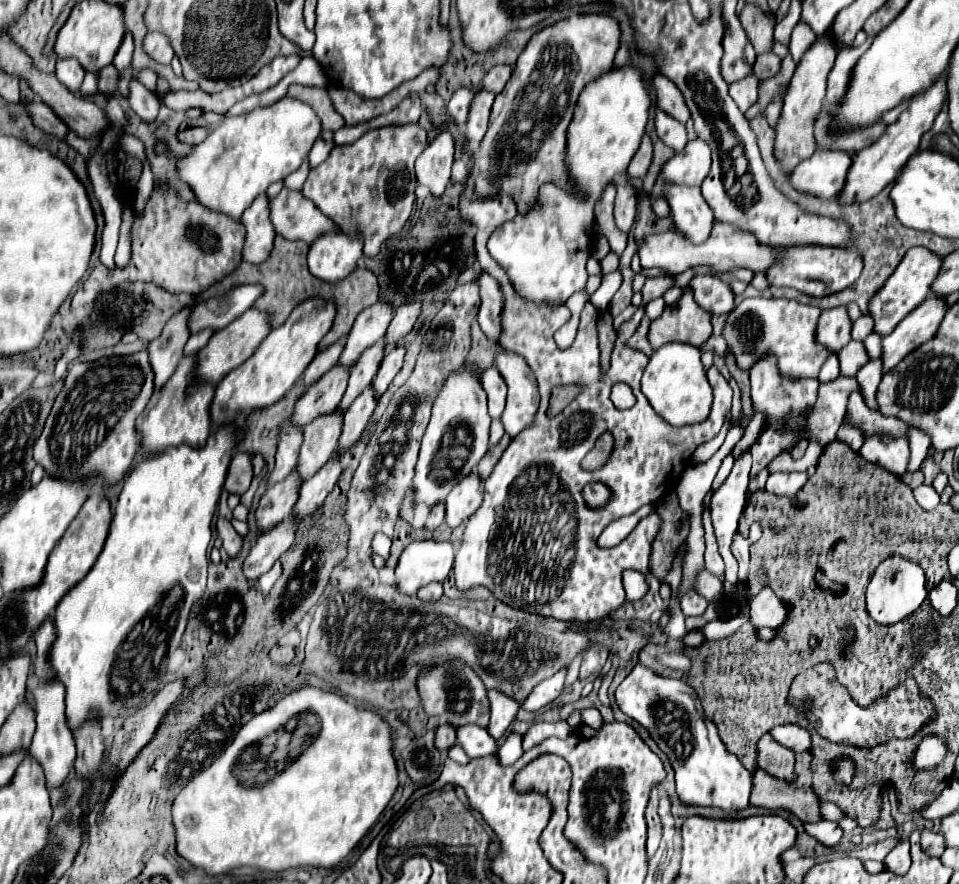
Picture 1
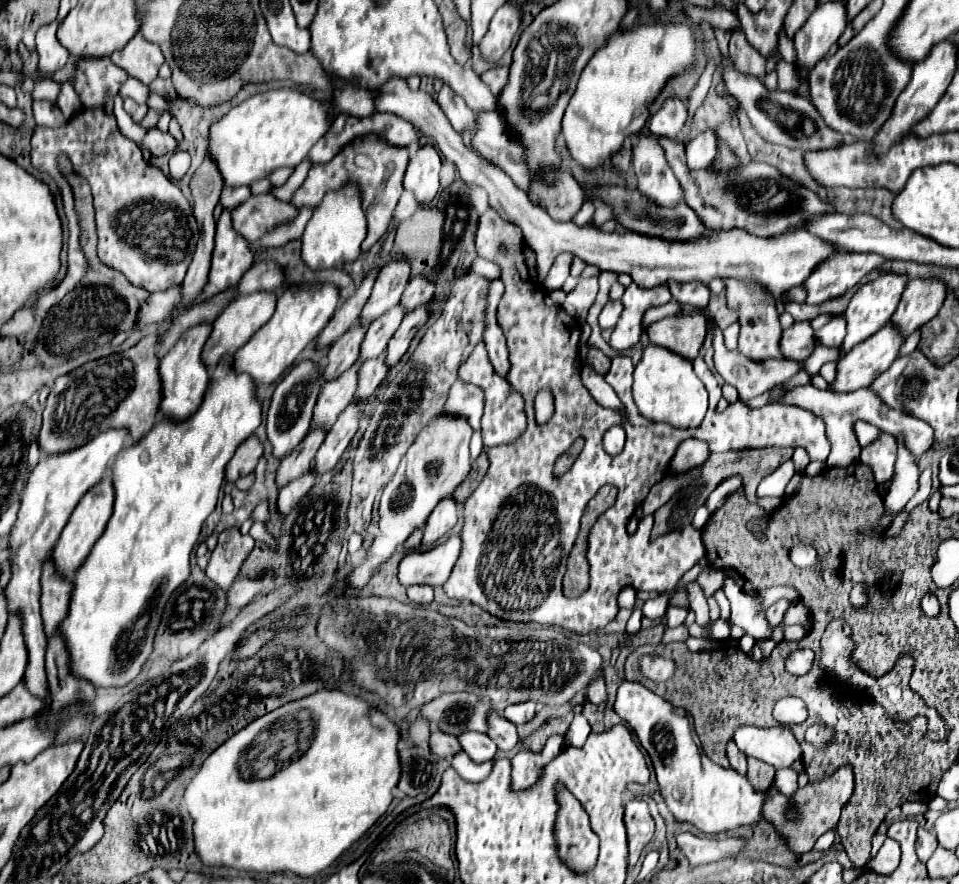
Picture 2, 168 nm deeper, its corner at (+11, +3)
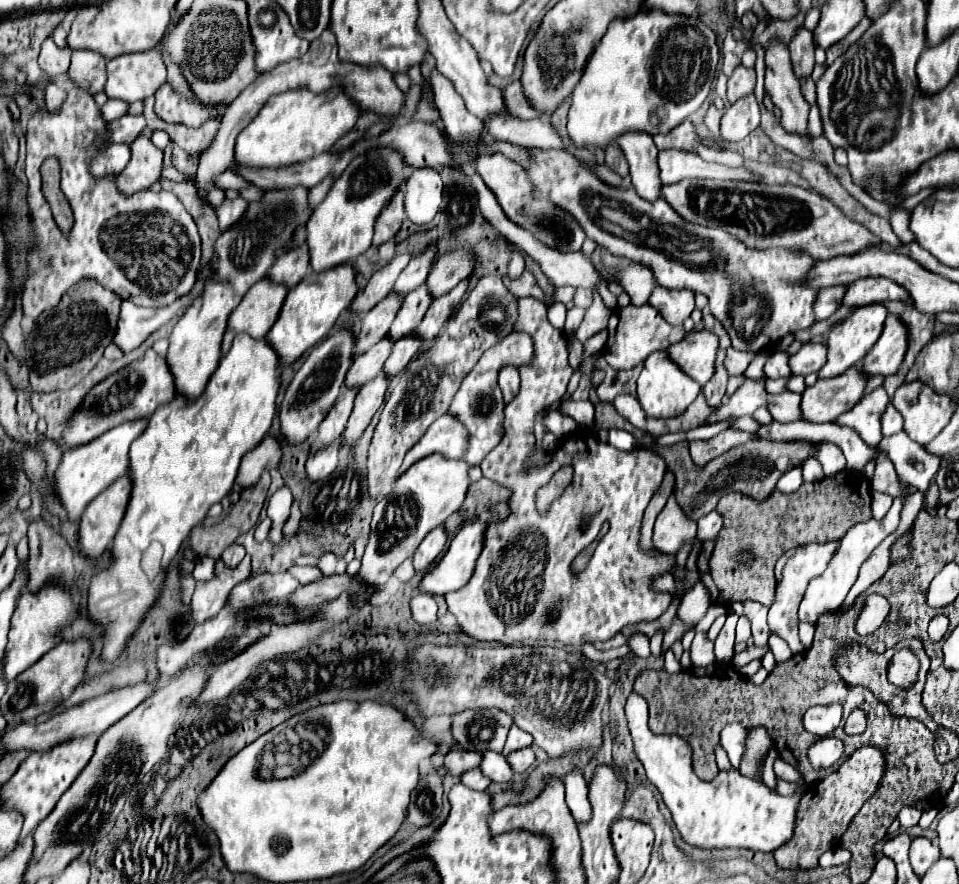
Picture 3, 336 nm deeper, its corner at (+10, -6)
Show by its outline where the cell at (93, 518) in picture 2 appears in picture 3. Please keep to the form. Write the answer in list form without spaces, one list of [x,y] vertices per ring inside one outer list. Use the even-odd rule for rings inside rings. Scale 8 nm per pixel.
[[[124,475],[86,507],[80,521],[80,553],[86,559],[98,559],[112,543],[124,517],[130,491],[130,475]]]

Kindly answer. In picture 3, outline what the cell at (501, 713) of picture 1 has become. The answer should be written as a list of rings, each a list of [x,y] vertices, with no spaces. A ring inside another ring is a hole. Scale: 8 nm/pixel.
[[[532,747],[520,749],[520,753],[510,753],[506,761],[512,765],[514,773],[526,773],[534,763],[534,751],[532,751]]]

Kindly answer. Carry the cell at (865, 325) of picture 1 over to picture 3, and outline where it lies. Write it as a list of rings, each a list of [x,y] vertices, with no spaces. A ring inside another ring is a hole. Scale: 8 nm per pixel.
[[[804,343],[796,355],[788,361],[792,375],[810,375],[824,365],[824,345],[820,343]]]

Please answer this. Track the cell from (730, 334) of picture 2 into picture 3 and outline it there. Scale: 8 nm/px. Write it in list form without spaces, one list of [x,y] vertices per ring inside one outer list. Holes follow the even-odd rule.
[[[730,347],[726,351],[726,361],[724,361],[728,373],[730,375],[742,375],[756,355],[757,353],[736,351]]]

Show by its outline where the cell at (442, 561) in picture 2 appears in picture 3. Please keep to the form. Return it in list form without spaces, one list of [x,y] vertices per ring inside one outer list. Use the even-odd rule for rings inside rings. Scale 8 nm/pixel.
[[[474,521],[464,525],[452,539],[448,551],[438,565],[428,571],[420,581],[420,591],[430,595],[446,595],[462,589],[476,567],[476,561],[484,547],[486,521]]]

